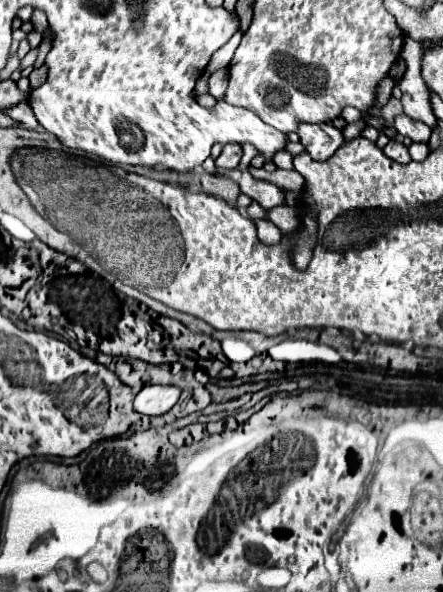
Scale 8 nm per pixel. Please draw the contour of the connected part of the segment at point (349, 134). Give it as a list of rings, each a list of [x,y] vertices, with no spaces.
[[[359,120],[354,124],[347,124],[344,130],[342,130],[345,143],[353,140],[354,138],[360,136],[363,129],[366,127],[364,120]]]

